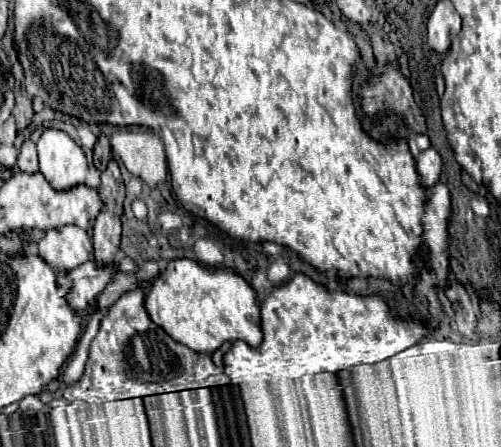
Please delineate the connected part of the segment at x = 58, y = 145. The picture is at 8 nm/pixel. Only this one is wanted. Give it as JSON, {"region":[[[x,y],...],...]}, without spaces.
{"region":[[[44,129],[36,145],[40,173],[54,189],[62,191],[86,181],[86,155],[68,133],[60,129]]]}

